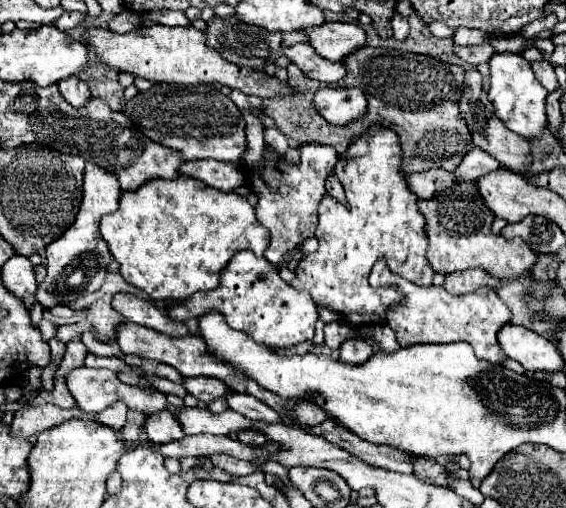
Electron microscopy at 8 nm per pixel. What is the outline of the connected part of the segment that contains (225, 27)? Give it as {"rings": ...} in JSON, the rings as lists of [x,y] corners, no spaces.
{"rings":[[[214,16],[212,20],[206,22],[204,32],[206,32],[206,44],[216,52],[220,52],[222,58],[226,58],[226,62],[246,66],[246,68],[262,68],[268,62],[272,62],[282,50],[282,38],[278,32],[268,32],[258,26],[238,22],[234,16],[226,16],[226,18]]]}

